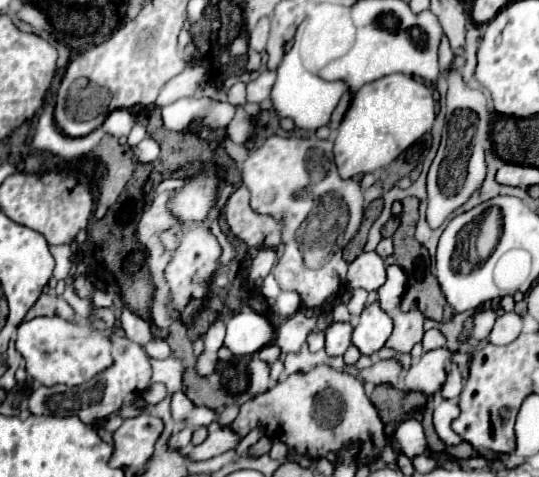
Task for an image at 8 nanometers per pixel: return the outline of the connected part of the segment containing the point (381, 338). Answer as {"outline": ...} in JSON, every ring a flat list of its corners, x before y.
{"outline":[[371,302,359,316,359,324,353,330,353,344,361,350,361,354,375,354,385,346,391,330,391,316,379,308,379,302]]}

